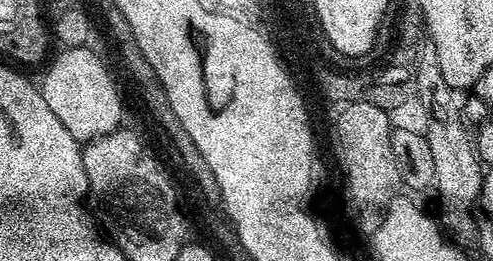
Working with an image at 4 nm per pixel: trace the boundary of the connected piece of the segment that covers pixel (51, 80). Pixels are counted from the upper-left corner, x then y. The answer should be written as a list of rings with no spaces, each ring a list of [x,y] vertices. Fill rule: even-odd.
[[[75,51],[65,53],[69,54],[61,53],[52,61],[37,86],[59,123],[84,143],[118,128],[122,124],[123,107],[117,87],[101,58],[89,58],[85,53],[78,57]]]

